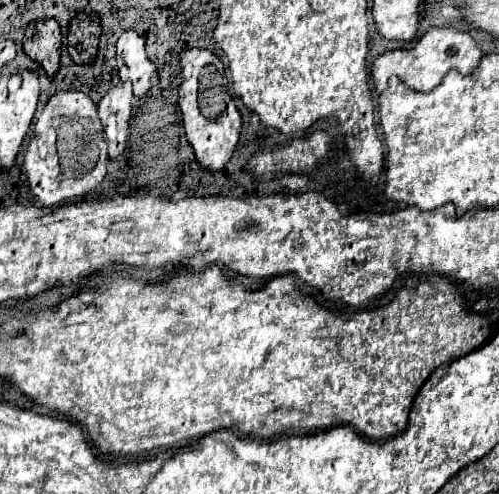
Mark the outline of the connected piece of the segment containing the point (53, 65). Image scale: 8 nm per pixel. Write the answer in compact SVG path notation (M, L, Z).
M55 19L31 21L25 29L23 51L39 61L49 77L59 69L59 53L61 53L61 29Z

